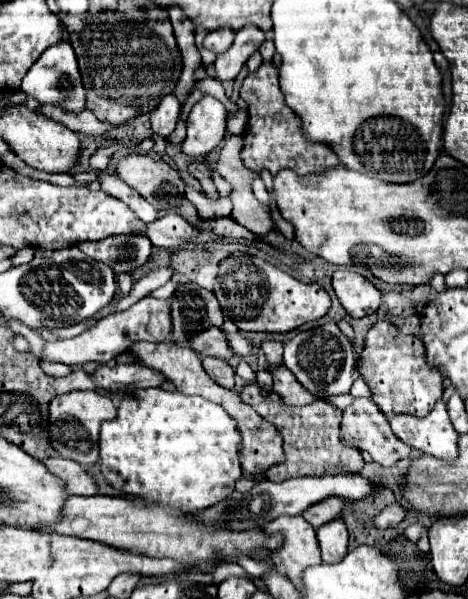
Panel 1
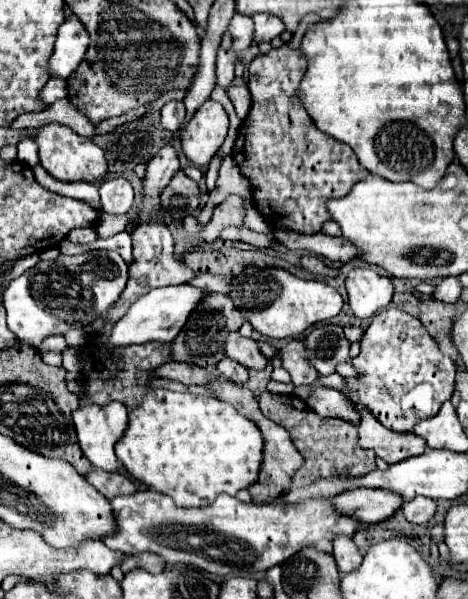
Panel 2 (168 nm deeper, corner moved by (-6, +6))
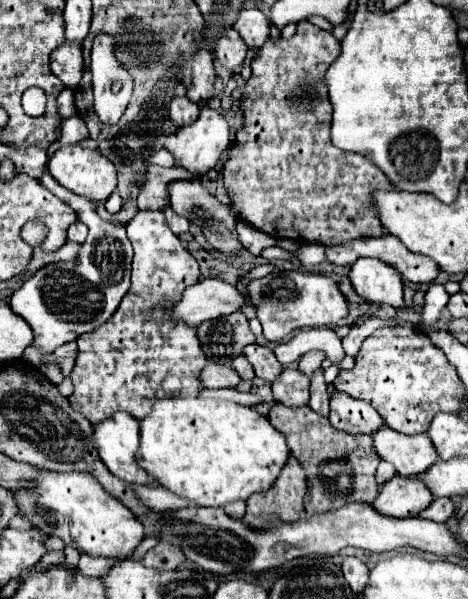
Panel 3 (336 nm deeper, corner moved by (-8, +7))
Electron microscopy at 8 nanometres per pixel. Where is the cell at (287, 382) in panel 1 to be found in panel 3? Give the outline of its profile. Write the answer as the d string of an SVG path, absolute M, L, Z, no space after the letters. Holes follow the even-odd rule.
M339 391L333 393L329 421L331 425L335 425L335 429L341 429L351 435L375 433L385 425L379 413L371 405L367 405L367 401L347 397Z

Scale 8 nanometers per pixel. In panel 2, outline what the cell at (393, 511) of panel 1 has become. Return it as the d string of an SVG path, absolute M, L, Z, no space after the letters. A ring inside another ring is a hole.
M417 496L403 504L403 514L411 524L427 524L435 514L435 500Z

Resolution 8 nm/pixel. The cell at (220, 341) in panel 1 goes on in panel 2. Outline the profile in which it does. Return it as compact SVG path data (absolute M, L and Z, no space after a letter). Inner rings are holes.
M229 332L225 340L225 354L231 360L237 360L239 364L247 368L261 370L267 366L267 358L259 352L257 342L251 338L243 338L239 332Z

